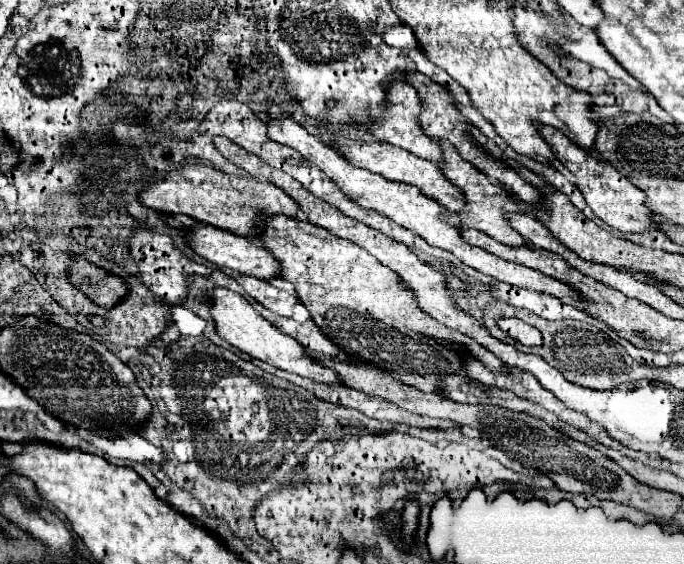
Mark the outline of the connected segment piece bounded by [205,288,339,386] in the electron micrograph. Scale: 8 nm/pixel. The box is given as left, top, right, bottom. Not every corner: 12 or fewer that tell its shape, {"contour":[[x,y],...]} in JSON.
{"contour":[[205,292],[217,334],[251,358],[339,386],[237,292]]}

